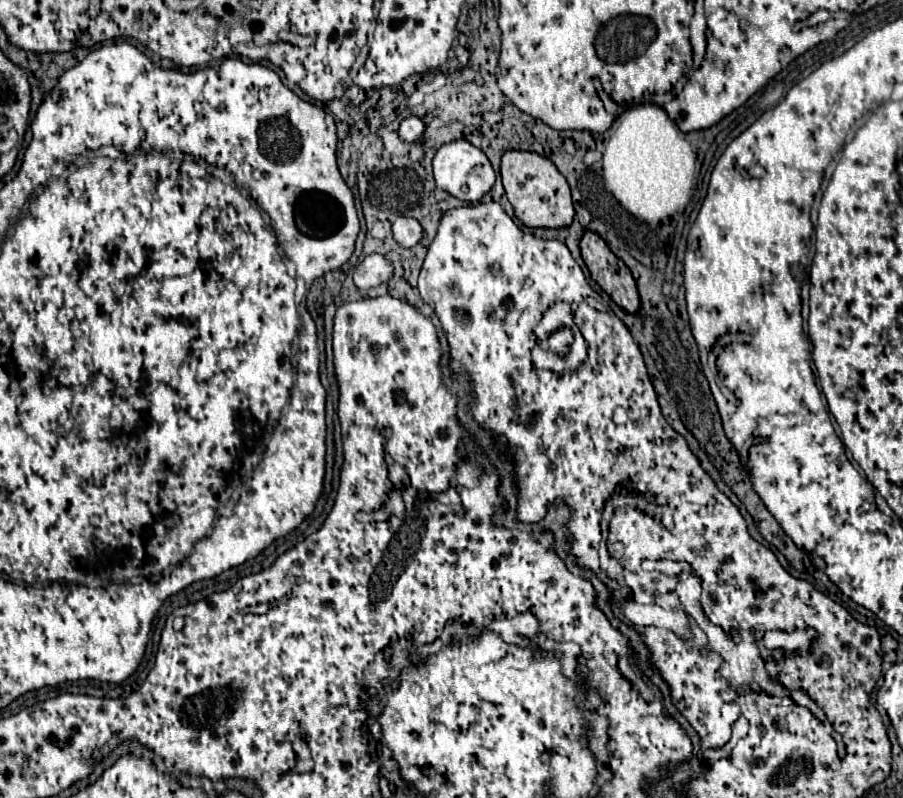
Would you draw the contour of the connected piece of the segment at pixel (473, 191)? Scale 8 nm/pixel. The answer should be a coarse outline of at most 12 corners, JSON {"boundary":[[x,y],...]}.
{"boundary":[[466,140],[442,144],[436,186],[476,204],[494,186],[494,170]]}

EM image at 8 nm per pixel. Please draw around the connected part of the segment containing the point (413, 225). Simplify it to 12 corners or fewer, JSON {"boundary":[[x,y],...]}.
{"boundary":[[400,216],[392,236],[402,248],[420,242],[424,230],[418,220]]}

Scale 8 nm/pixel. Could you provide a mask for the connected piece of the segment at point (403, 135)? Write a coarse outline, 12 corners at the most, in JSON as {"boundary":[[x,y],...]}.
{"boundary":[[418,116],[404,118],[398,128],[400,140],[408,144],[424,134]]}

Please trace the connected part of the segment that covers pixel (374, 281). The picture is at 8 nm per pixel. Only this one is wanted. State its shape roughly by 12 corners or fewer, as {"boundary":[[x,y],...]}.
{"boundary":[[368,254],[354,268],[353,281],[363,292],[394,276],[392,262]]}

